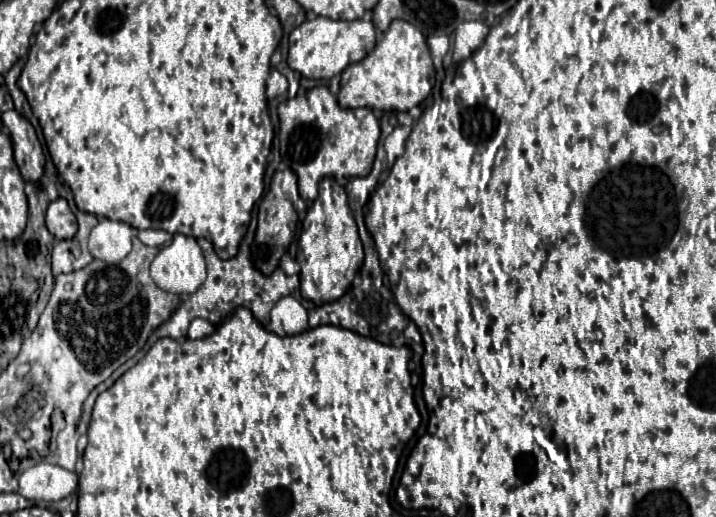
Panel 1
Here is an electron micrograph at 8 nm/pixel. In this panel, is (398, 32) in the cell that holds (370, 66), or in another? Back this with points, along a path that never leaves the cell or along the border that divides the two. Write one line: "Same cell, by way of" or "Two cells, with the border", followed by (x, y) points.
Same cell, by way of (382, 50)

